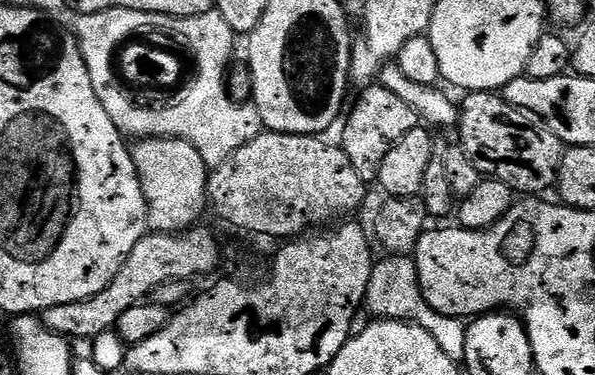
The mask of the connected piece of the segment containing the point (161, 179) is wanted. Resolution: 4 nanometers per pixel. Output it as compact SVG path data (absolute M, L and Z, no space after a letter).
M145 137L130 146L131 158L139 172L141 191L147 200L147 224L157 233L181 233L200 224L199 216L209 209L207 179L209 166L201 159L201 151L187 141L172 137Z

